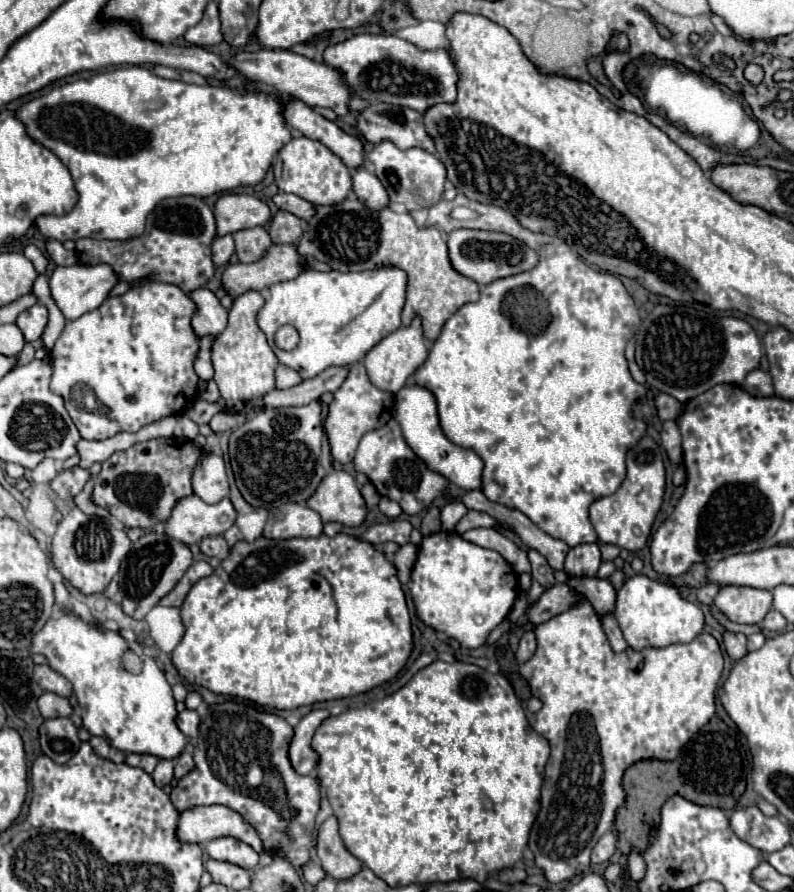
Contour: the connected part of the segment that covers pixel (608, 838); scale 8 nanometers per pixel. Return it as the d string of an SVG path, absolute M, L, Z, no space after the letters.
M615 830L607 832L607 834L595 844L593 854L591 854L591 862L593 862L593 864L607 862L607 860L613 856L613 852L615 852L615 842L617 842L617 832L615 832Z

